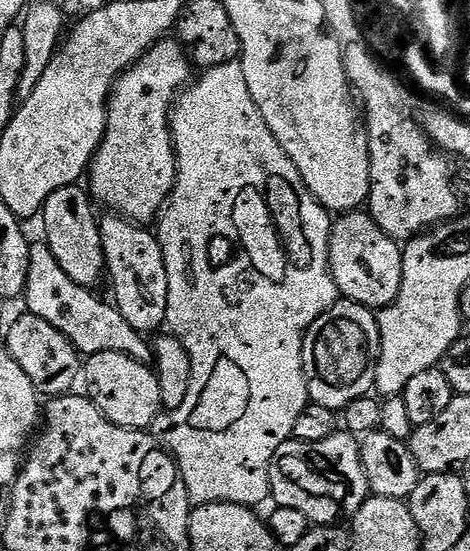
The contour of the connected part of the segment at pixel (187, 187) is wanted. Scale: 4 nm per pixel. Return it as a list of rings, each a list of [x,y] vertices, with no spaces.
[[[240,62],[210,67],[202,75],[205,76],[197,84],[194,82],[180,92],[171,112],[177,180],[155,223],[155,234],[161,243],[163,261],[167,265],[165,322],[168,330],[183,345],[183,349],[187,349],[191,357],[191,385],[187,388],[187,397],[183,397],[183,405],[179,405],[179,409],[172,412],[170,419],[173,420],[170,421],[169,427],[159,431],[159,442],[177,460],[181,480],[185,483],[189,502],[193,507],[202,507],[208,503],[234,503],[257,509],[264,499],[270,498],[269,466],[279,445],[293,438],[295,420],[311,402],[303,373],[305,332],[322,313],[334,307],[339,301],[337,286],[329,272],[329,234],[333,231],[334,220],[330,212],[326,211],[323,204],[307,189],[303,177],[299,177],[299,169],[295,169],[291,157],[283,153],[283,145],[275,141],[275,133],[267,129],[263,113],[259,113],[259,105],[255,105],[251,89],[247,89],[247,77],[243,77]]]

